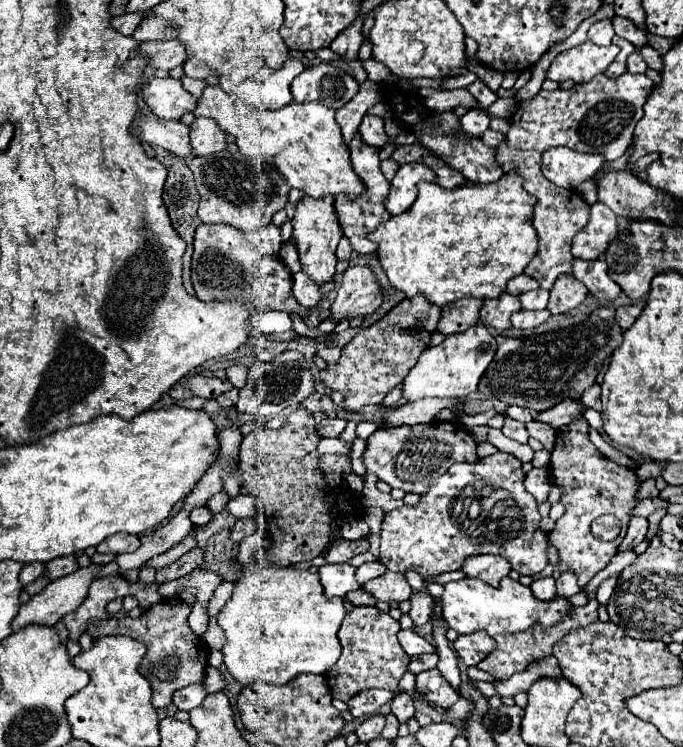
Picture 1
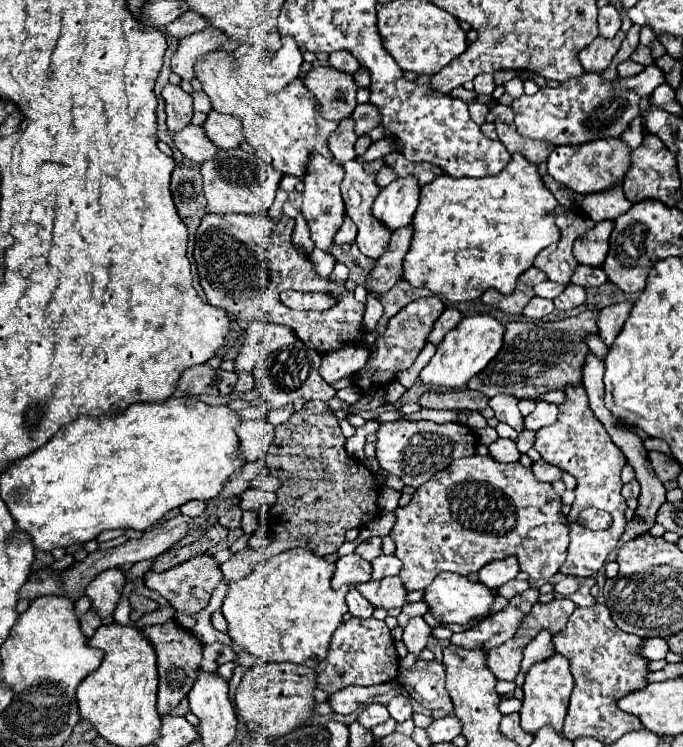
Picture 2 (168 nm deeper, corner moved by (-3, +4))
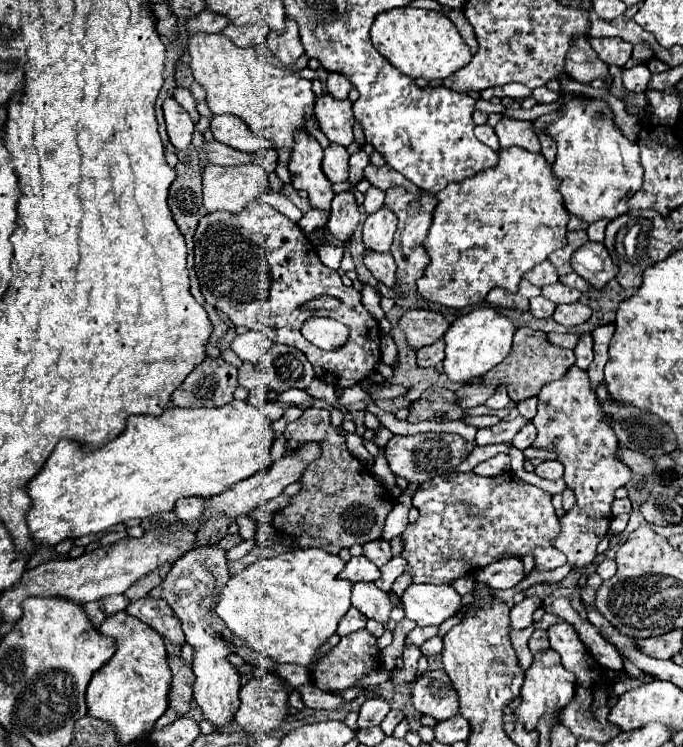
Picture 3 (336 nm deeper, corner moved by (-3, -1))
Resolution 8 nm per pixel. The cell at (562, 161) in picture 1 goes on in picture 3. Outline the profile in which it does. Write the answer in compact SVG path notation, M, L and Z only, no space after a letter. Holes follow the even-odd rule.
M576 97L576 99L564 103L562 117L558 121L548 123L548 131L554 131L554 135L558 135L558 139L556 139L558 155L552 165L552 173L558 179L558 191L564 199L564 207L588 223L594 223L602 217L614 219L614 217L626 213L628 207L620 207L620 205L626 203L630 199L630 195L634 195L634 191L638 191L638 187L642 185L642 165L640 165L640 157L638 157L638 145L628 141L618 131L608 103L602 99L596 99L596 97L592 97L592 101L586 101L584 97ZM596 113L604 113L604 119L596 119Z

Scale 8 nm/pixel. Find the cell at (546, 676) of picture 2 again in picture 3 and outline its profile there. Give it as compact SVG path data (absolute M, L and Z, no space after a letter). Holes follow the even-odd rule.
M548 649L546 653L538 653L534 655L534 661L530 665L530 669L526 671L522 689L520 689L520 705L514 711L514 719L518 723L524 725L526 731L534 731L538 721L550 713L552 717L558 717L562 713L562 709L570 703L570 699L574 697L574 675L570 675L570 671L566 671L560 663L560 655L552 649Z

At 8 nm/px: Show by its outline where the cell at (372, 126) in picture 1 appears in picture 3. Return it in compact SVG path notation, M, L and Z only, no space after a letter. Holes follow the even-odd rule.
M358 151L358 153L354 153L352 157L350 157L350 183L352 185L356 185L362 177L364 177L364 167L368 165L370 161L368 161L368 155L364 153L364 151Z

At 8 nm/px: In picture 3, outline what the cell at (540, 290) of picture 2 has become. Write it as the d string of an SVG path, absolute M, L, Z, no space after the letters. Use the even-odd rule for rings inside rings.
M554 283L554 285L546 285L546 287L542 287L542 297L546 297L546 299L550 299L550 301L554 301L554 303L574 303L574 301L578 301L580 299L580 291L578 289L572 289L572 287L568 287L568 285L564 285L564 283Z

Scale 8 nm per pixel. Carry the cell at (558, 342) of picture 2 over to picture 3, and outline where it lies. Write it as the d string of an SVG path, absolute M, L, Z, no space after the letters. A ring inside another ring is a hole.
M520 327L514 333L514 343L512 343L510 355L502 363L492 367L480 381L462 385L456 391L456 397L458 397L460 407L464 407L464 409L484 405L484 401L490 399L490 395L494 395L500 385L504 385L508 389L508 395L512 399L516 399L516 401L536 397L546 383L562 379L568 373L568 369L574 365L574 361L576 361L574 351L550 343L550 339L548 339L548 335L544 331L534 331L534 329Z

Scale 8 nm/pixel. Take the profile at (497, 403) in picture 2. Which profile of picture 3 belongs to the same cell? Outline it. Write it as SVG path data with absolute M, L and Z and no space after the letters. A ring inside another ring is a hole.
M500 387L498 389L498 393L494 395L494 397L490 397L484 405L488 407L488 409L506 409L508 407L508 403L510 403L510 397L508 397L508 393L506 393L506 389L504 387Z

